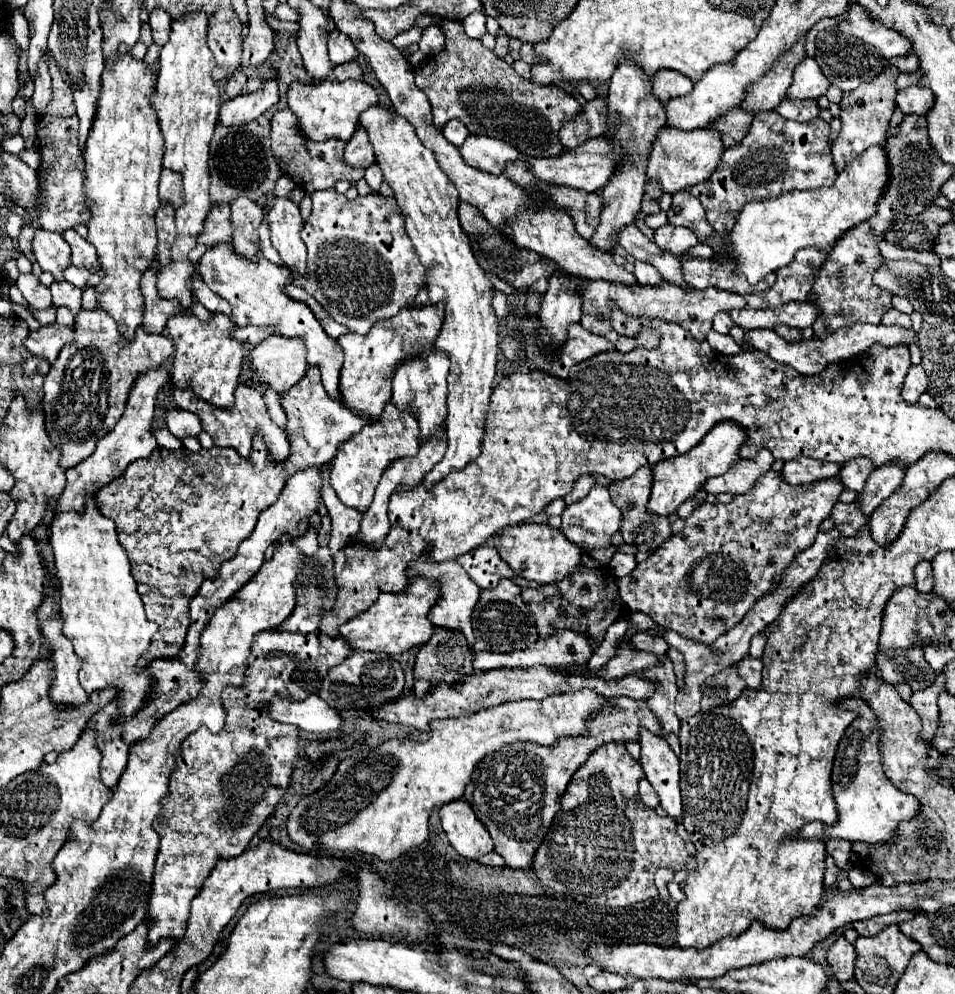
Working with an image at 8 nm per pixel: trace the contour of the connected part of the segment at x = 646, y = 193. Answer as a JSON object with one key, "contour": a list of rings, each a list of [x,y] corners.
{"contour":[[[655,178],[647,180],[647,186],[645,186],[645,190],[643,190],[643,198],[645,198],[645,200],[659,202],[663,194],[665,194],[665,192],[663,192],[663,188],[659,186],[659,182],[655,182]]]}

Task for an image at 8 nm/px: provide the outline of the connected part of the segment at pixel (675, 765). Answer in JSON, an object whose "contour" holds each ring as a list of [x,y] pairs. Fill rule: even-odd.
{"contour":[[[647,730],[639,734],[641,744],[641,768],[657,792],[663,810],[677,822],[683,820],[683,804],[679,794],[679,758],[663,736],[655,736]]]}

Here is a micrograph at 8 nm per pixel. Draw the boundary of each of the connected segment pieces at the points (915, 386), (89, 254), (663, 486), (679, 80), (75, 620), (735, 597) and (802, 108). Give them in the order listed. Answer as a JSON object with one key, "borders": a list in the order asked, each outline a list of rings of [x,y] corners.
{"borders":[[[[911,366],[911,370],[905,376],[903,400],[907,404],[915,404],[923,392],[927,392],[927,376],[925,376],[925,370],[921,366]]],[[[75,230],[63,232],[63,238],[71,246],[71,262],[73,262],[73,266],[87,268],[89,272],[97,272],[101,268],[99,258],[95,254],[95,248],[85,238],[81,238]]],[[[719,422],[705,434],[705,438],[689,452],[660,460],[653,466],[653,490],[647,508],[655,514],[673,514],[687,498],[691,498],[707,478],[721,476],[731,464],[739,462],[739,448],[747,440],[747,432],[737,422]]],[[[661,70],[653,76],[653,94],[663,104],[671,98],[679,98],[683,94],[689,94],[691,86],[693,86],[693,82],[689,78],[685,78],[683,74],[671,72],[671,70]]],[[[89,494],[85,498],[85,508],[83,512],[69,510],[69,512],[53,512],[51,524],[51,548],[55,556],[55,576],[61,582],[59,588],[59,602],[61,602],[61,612],[63,612],[63,634],[73,642],[75,654],[83,658],[83,666],[79,670],[79,682],[87,694],[95,690],[105,690],[105,688],[115,688],[117,690],[117,704],[121,710],[121,718],[131,718],[135,712],[143,710],[145,704],[149,702],[151,694],[155,692],[155,676],[151,674],[149,666],[139,668],[137,662],[141,654],[147,652],[151,644],[151,636],[157,632],[157,624],[149,622],[145,618],[143,602],[137,594],[135,580],[131,576],[131,564],[129,558],[123,550],[123,546],[117,540],[117,530],[115,522],[105,518],[95,502],[95,494]]],[[[769,470],[747,494],[735,496],[731,504],[705,502],[697,508],[685,520],[685,528],[679,534],[673,534],[651,552],[645,562],[637,564],[631,574],[617,580],[619,596],[629,610],[649,614],[659,626],[675,630],[695,642],[713,644],[717,636],[741,622],[759,598],[765,598],[781,584],[787,566],[815,542],[819,524],[831,514],[841,492],[843,482],[839,482],[839,478],[819,480],[807,486],[791,486],[789,482],[783,482],[779,472]]],[[[783,98],[783,102],[775,108],[783,118],[797,120],[797,122],[807,122],[819,116],[819,106],[817,100],[791,100]]]]}

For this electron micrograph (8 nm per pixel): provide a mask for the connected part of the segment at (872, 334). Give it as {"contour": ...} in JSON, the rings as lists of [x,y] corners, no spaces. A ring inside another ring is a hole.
{"contour":[[[855,324],[855,326],[845,326],[839,328],[835,334],[827,336],[825,340],[799,340],[799,342],[787,342],[775,330],[749,330],[747,332],[747,342],[745,348],[757,348],[765,354],[769,354],[775,362],[783,366],[791,366],[799,374],[819,374],[827,364],[835,364],[847,358],[855,358],[863,354],[869,346],[873,344],[883,344],[883,346],[911,346],[919,344],[919,334],[913,332],[913,328],[903,328],[903,326],[885,326],[885,324]]]}

